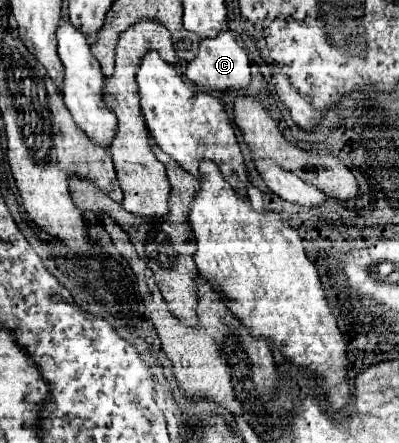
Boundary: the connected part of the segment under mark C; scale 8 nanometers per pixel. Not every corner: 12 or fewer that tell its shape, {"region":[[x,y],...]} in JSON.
{"region":[[232,31],[200,41],[186,77],[210,91],[240,91],[250,61]]}

